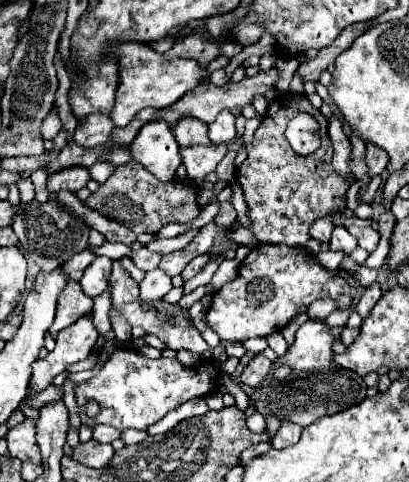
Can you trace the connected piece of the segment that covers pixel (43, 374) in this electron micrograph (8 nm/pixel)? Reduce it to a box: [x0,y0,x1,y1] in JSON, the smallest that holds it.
[29,317,99,393]

